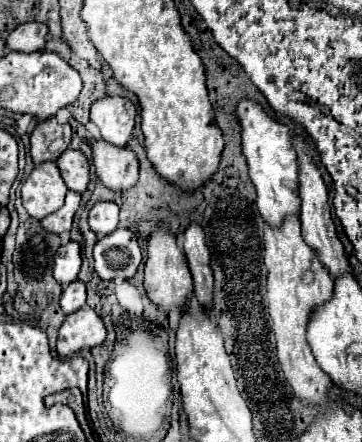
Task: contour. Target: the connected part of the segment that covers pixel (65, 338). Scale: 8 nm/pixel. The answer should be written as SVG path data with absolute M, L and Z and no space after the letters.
M82 307L66 317L58 331L56 351L60 357L74 355L80 349L92 349L106 339L106 327L94 309Z

